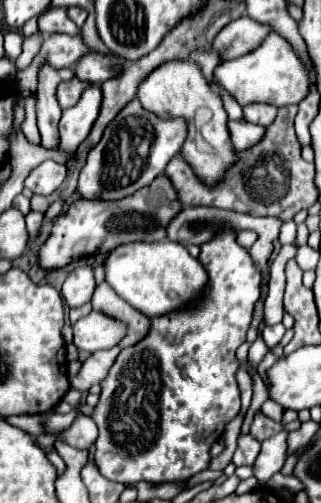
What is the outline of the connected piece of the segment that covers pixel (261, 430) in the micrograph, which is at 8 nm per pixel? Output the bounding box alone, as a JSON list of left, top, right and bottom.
[251,411,301,441]

